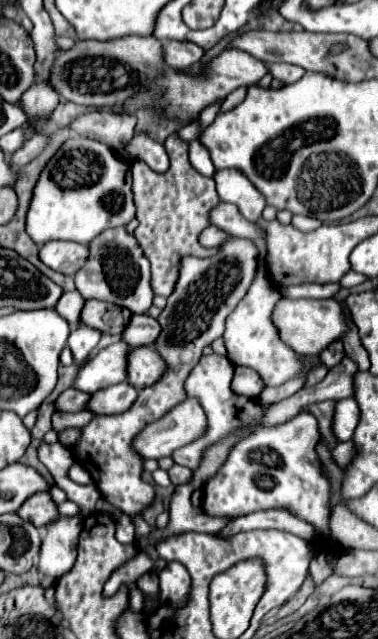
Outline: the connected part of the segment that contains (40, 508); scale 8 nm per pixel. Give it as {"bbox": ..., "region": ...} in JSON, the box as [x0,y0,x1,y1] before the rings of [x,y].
{"bbox":[16,494,58,528],"region":[[[34,494],[32,498],[28,498],[28,502],[24,502],[24,506],[20,506],[16,514],[32,522],[36,528],[44,528],[48,522],[52,522],[58,516],[56,504],[48,494]]]}

